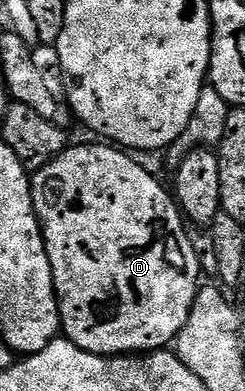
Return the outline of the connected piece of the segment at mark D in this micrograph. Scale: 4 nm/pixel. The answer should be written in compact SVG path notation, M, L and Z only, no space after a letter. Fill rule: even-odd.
M97 143L101 145L77 145L74 147L66 148L65 152L61 153L60 156L56 158L49 165L44 166L43 174L45 177L36 178L35 181L35 204L37 206L37 217L41 220L41 228L45 235L45 245L49 248L49 258L51 259L51 265L53 267L53 282L57 287L57 302L61 304L61 333L69 338L71 343L75 343L75 347L79 347L83 351L88 353L94 353L100 357L120 357L122 355L144 355L147 353L156 353L158 351L164 350L166 347L172 346L176 342L177 337L183 331L183 327L187 323L187 319L191 315L193 310L193 304L197 299L197 294L199 292L199 286L203 281L203 274L200 267L200 259L197 258L194 247L191 245L191 239L189 238L190 230L185 229L187 226L186 218L183 216L176 200L140 165L137 161L132 161L130 154L128 152L122 151L120 148L114 147L109 143Z

